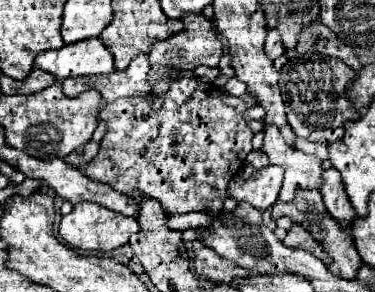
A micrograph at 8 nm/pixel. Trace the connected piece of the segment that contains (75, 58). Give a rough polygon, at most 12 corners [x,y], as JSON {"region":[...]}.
{"region":[[99,38],[41,52],[35,64],[59,80],[109,74]]}

